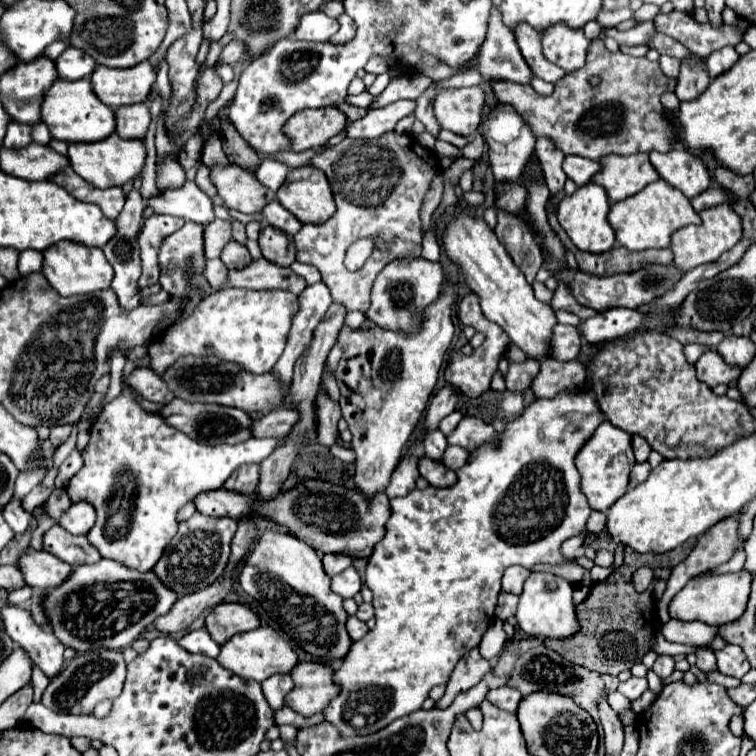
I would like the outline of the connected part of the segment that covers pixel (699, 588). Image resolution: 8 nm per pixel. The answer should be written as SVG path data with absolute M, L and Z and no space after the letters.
M737 572L737 574L723 574L723 576L711 576L711 578L693 578L687 582L687 586L671 600L669 604L669 616L677 620L699 620L711 626L723 626L729 622L735 622L747 606L749 590L751 590L753 576L749 572Z

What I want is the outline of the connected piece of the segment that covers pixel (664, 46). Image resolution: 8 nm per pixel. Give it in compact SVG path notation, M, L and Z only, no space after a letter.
M659 32L653 34L653 38L651 38L651 42L647 46L655 48L659 54L669 54L669 56L675 56L679 60L689 56L689 50L681 42L675 42L673 38L667 38L665 34L659 34Z

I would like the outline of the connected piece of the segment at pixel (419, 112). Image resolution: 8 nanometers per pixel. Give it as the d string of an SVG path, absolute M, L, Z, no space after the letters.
M427 88L427 90L417 98L415 118L417 118L417 120L421 120L421 122L425 124L427 132L429 132L433 138L437 138L437 134L439 134L441 126L439 126L439 122L437 122L435 114L433 114L433 106L431 106L433 96L435 96L435 90L433 90L433 88Z

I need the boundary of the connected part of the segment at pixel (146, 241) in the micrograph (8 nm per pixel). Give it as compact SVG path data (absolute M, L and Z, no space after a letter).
M153 214L143 222L143 228L139 232L139 246L141 246L141 266L143 274L139 280L139 286L149 286L159 280L159 264L157 264L157 252L163 240L179 230L185 224L183 218L173 216L159 216Z

